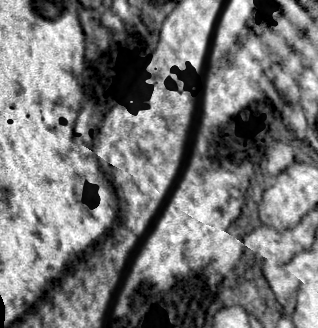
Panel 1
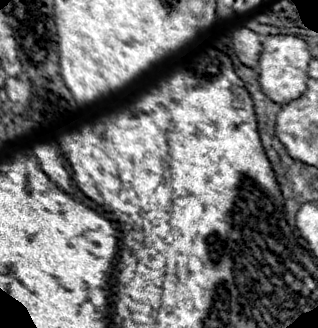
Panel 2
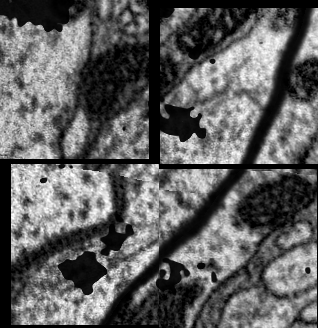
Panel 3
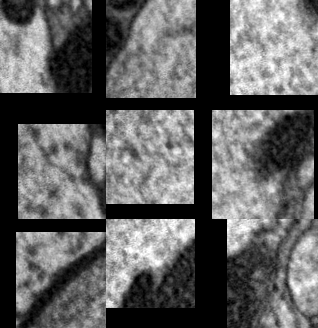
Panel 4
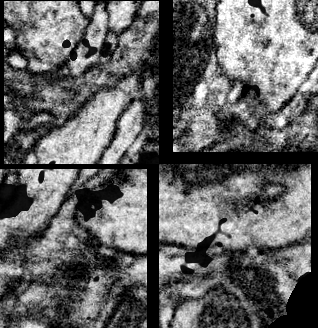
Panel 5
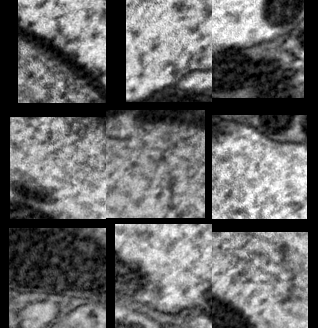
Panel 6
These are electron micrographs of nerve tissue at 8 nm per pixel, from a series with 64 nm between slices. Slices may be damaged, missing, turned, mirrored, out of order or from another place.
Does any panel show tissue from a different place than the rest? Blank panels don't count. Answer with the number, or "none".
5

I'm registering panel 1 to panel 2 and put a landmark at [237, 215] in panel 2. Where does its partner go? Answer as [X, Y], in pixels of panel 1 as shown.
[182, 282]

